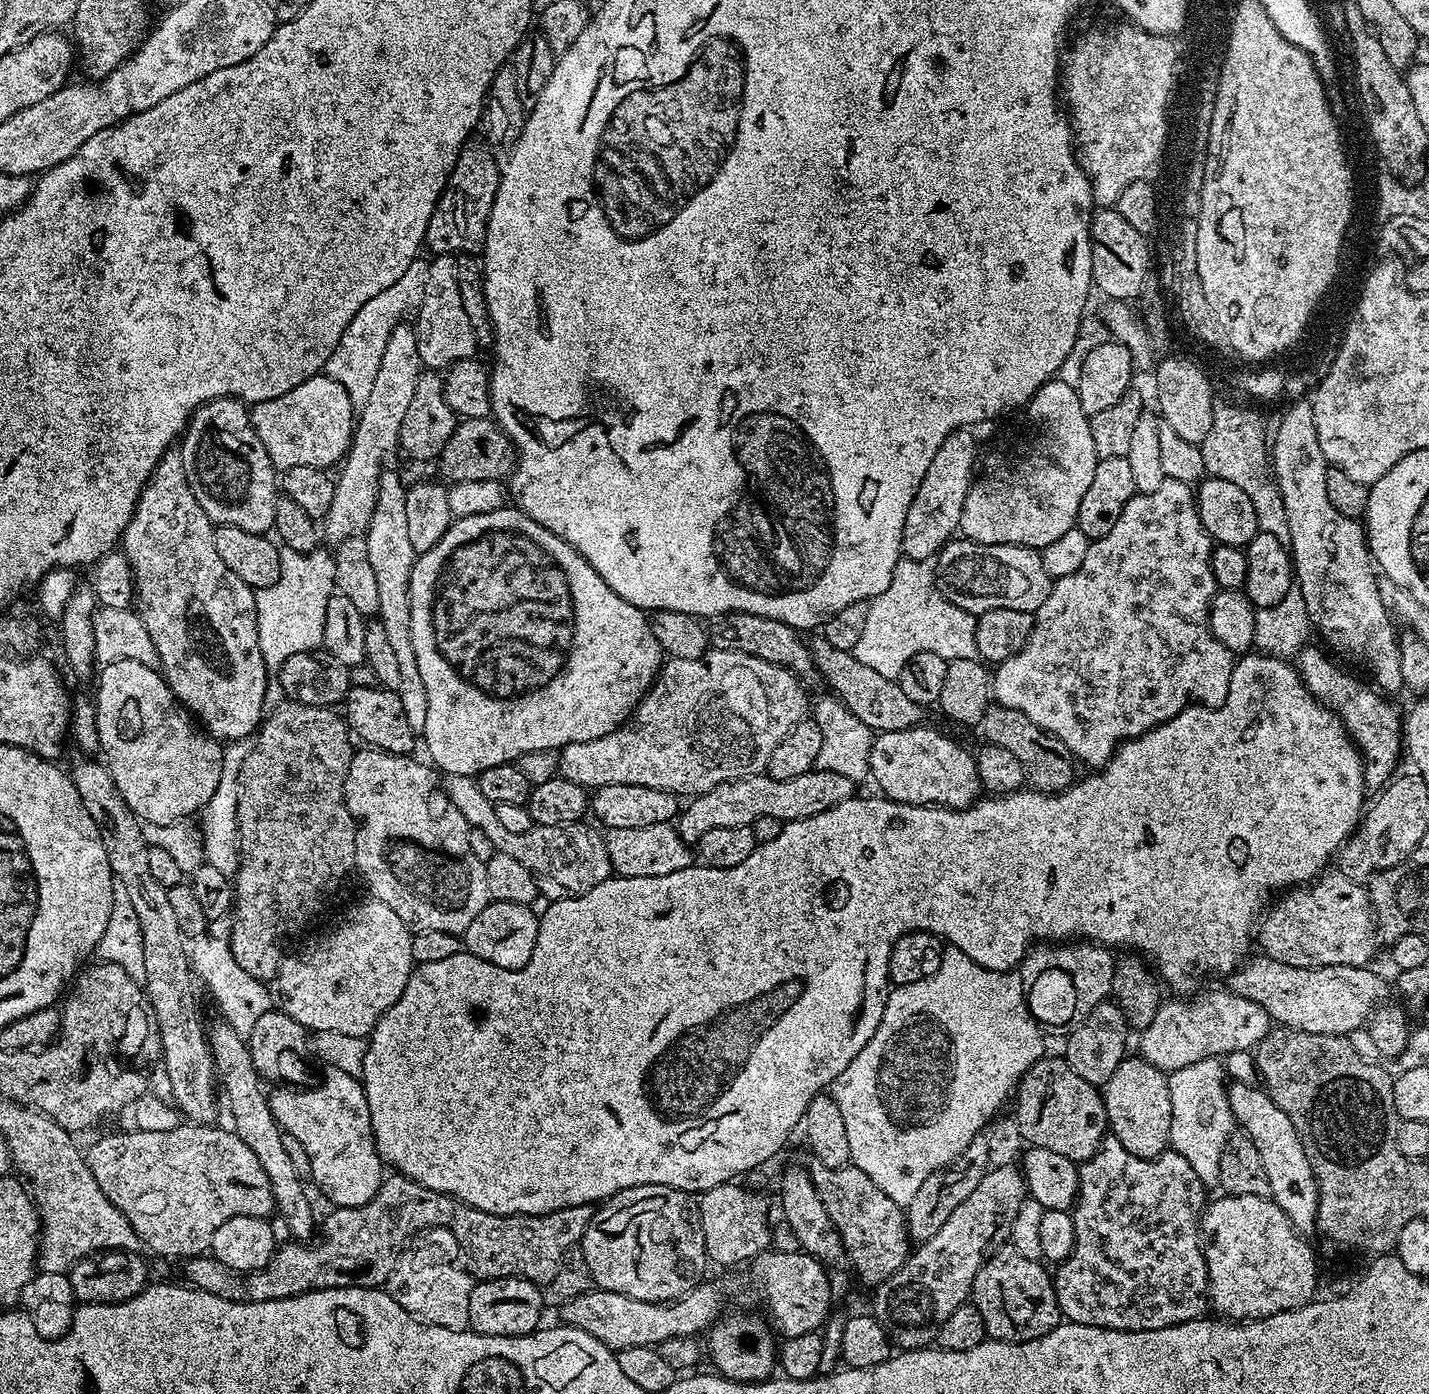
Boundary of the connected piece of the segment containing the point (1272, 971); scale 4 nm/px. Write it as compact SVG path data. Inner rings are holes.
M1256 954L1245 968L1244 965L1237 967L1230 978L1230 988L1237 996L1262 1006L1277 1025L1291 1031L1344 1036L1367 1025L1372 1009L1384 992L1383 982L1370 969L1368 966L1355 968L1349 964L1319 969L1299 968ZM1326 1005L1332 1008L1328 1015L1323 1010Z

